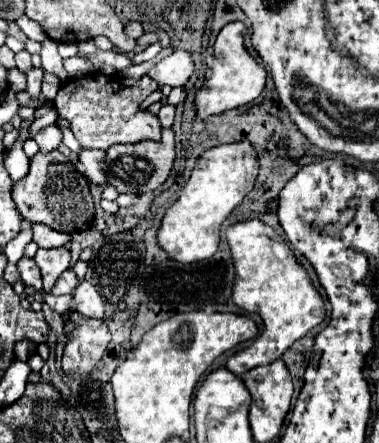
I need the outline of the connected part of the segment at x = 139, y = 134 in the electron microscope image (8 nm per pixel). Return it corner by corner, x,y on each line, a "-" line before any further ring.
92,74
76,80
74,86
62,86
54,98
54,106
64,116
76,140
86,148
108,150
112,144
134,144
140,140
160,140
160,122
148,110
140,110
140,104
150,96
158,84
152,78
142,78
134,86
124,86
118,76

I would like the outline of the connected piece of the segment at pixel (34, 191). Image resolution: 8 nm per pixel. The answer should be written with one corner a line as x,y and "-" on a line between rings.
58,150
48,154
40,152
32,158
30,172
14,184
12,198
24,220
46,224
58,232
74,234
86,228
94,218
94,200
90,196
88,180
76,170
74,162

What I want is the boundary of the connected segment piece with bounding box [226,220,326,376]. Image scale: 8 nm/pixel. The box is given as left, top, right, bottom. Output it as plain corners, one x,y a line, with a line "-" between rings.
260,220
238,222
228,228
228,244
236,268
232,300
242,310
256,312
264,320
264,332
246,350
236,352
226,362
226,368
240,376
258,364
278,360
296,340
304,338
312,328
324,322
326,310
306,268
298,262
288,242
284,242
274,228

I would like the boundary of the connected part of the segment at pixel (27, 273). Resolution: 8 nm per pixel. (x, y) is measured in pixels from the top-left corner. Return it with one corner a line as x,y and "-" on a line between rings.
22,258
18,264
18,270
20,270
20,276
22,276
22,280
24,280
24,284
28,284
28,286
34,286
36,290
40,290
42,288
42,278
40,278
40,270
38,270
38,266
36,266
36,262
34,262
34,258

